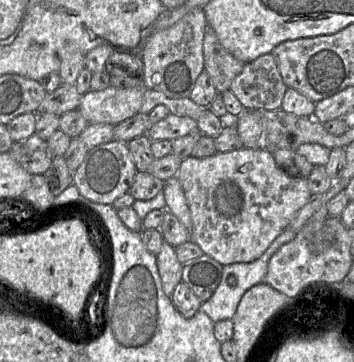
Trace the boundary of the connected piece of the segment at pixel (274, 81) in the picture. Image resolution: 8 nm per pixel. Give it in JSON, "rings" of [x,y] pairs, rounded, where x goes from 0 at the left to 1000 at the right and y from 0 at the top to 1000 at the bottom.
{"rings":[[[766,146],[692,174],[650,240],[692,304],[794,301],[811,246]]]}

